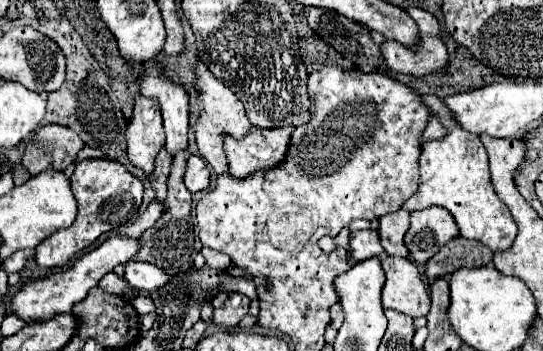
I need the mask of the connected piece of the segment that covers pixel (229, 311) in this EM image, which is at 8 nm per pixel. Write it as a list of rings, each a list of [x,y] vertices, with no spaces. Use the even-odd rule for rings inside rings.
[[[230,294],[230,298],[228,298],[228,302],[222,306],[222,308],[218,308],[218,310],[214,310],[214,316],[212,316],[212,322],[214,324],[224,324],[224,326],[238,326],[238,322],[246,316],[246,312],[248,312],[248,298],[246,298],[246,304],[242,306],[242,304],[238,304],[236,302],[236,294]]]

